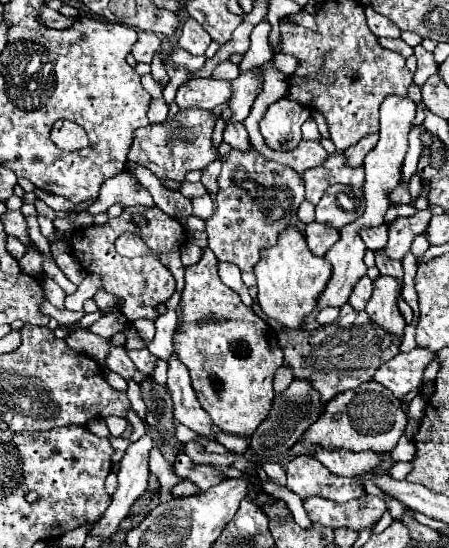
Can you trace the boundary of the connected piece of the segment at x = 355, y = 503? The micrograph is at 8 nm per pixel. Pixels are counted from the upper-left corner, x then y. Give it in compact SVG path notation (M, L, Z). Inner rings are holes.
M309 495L303 501L303 507L313 523L319 523L323 527L335 529L353 529L363 531L381 519L381 515L387 511L387 505L377 495L361 495L359 499L353 499L345 503L345 507L339 507L335 501L329 501L321 495Z

